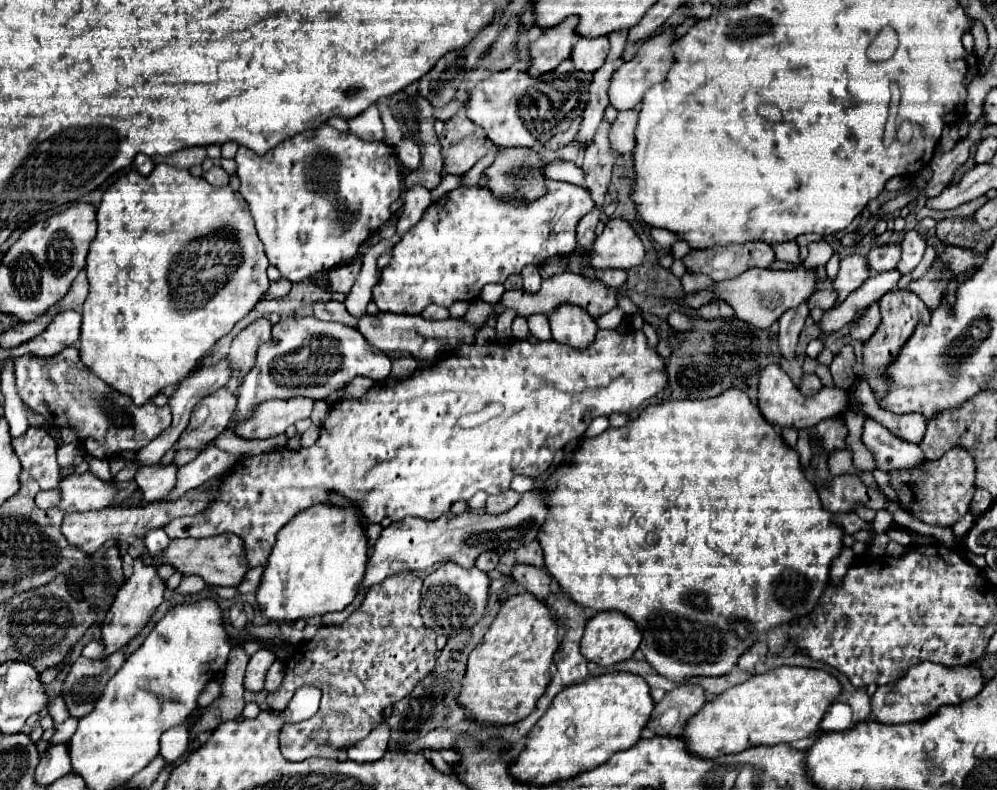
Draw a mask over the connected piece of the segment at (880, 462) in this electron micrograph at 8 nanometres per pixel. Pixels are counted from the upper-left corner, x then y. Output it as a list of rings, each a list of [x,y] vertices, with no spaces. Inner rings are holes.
[[[872,418],[864,420],[862,442],[872,454],[876,468],[884,472],[900,470],[900,468],[914,468],[920,462],[924,462],[924,454],[916,444],[894,436],[888,428],[884,428]]]

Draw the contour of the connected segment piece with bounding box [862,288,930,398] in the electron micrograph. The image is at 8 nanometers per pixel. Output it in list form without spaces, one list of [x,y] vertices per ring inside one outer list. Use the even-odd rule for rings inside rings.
[[[890,290],[888,294],[884,294],[880,298],[880,310],[882,310],[882,324],[878,326],[876,334],[864,342],[864,356],[862,356],[862,370],[866,374],[866,380],[870,384],[870,388],[874,390],[874,394],[878,398],[886,398],[890,380],[886,376],[886,370],[890,368],[890,364],[894,362],[894,356],[898,356],[898,352],[904,348],[906,340],[914,334],[916,324],[928,324],[930,322],[930,310],[926,308],[926,304],[910,290]]]

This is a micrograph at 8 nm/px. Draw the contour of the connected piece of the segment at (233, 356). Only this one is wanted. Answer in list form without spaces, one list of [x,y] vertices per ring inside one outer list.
[[[268,316],[254,320],[252,324],[248,324],[234,340],[232,340],[232,348],[228,358],[232,360],[232,368],[236,370],[238,378],[242,378],[252,366],[254,366],[254,358],[256,358],[256,348],[270,340],[270,330],[272,330],[272,322],[268,320]]]

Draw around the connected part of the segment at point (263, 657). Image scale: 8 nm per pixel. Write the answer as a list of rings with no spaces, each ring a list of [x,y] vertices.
[[[260,648],[256,654],[252,654],[250,662],[248,662],[246,678],[244,678],[246,688],[262,690],[266,672],[270,670],[270,664],[274,664],[274,660],[276,660],[276,654],[270,648]]]

